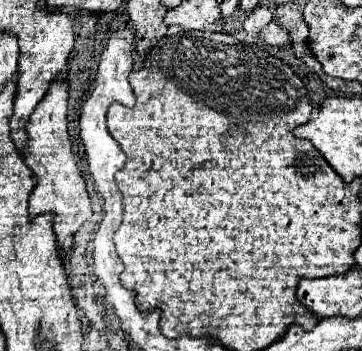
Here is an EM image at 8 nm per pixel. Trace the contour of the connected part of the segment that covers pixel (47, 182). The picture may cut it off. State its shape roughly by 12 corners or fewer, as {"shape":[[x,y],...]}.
{"shape":[[55,79],[25,127],[29,217],[55,215],[59,249],[93,215]]}

